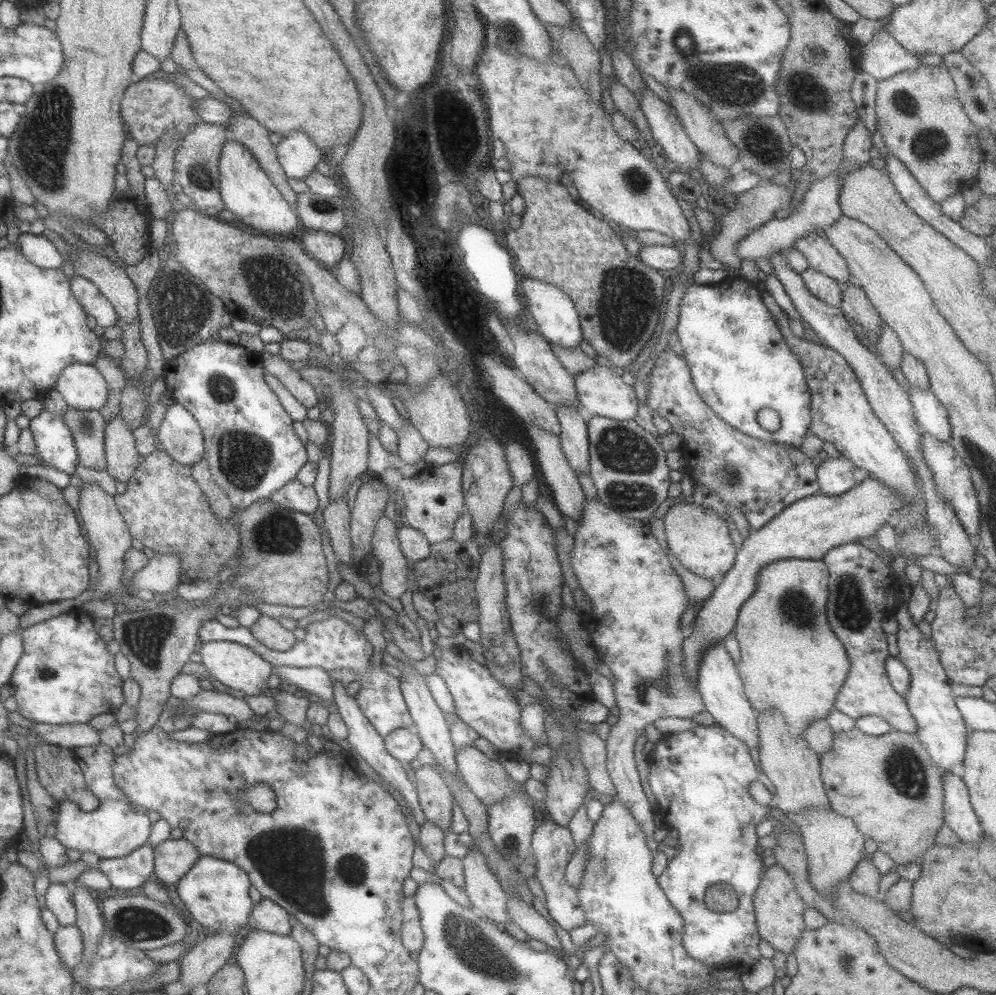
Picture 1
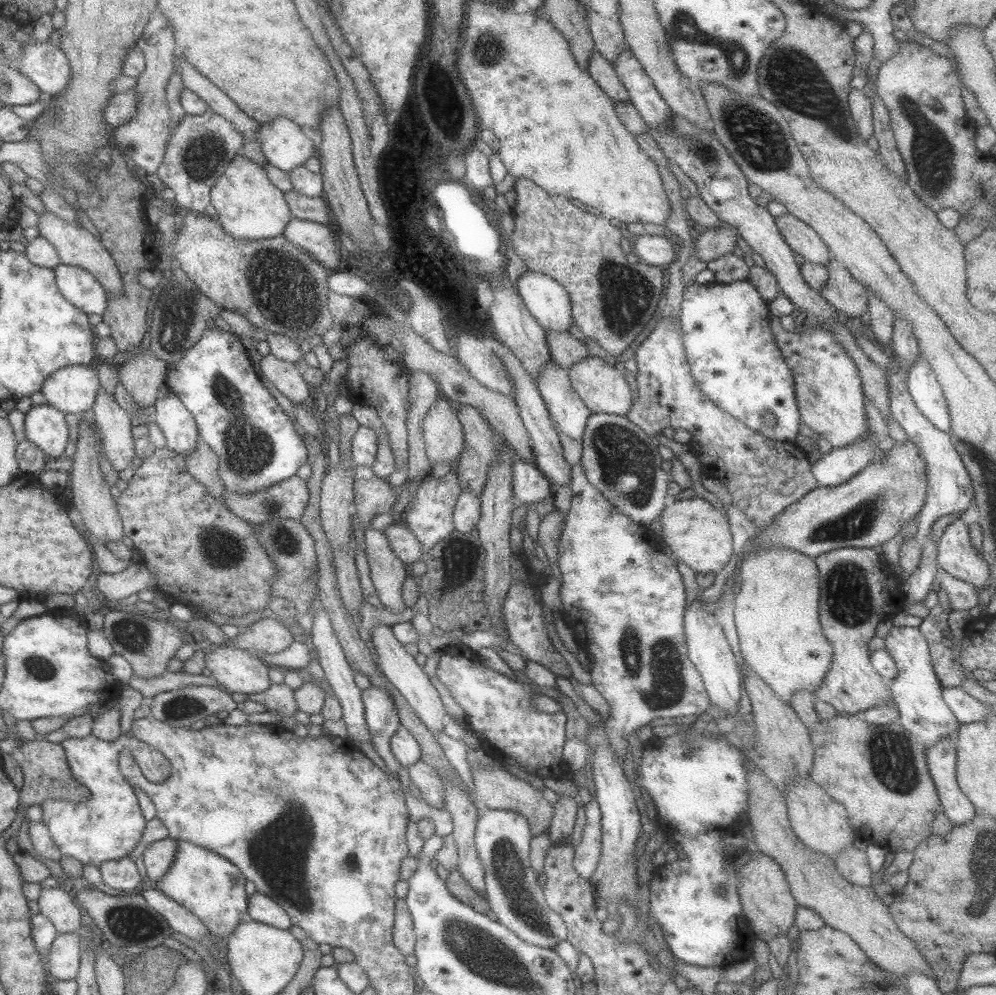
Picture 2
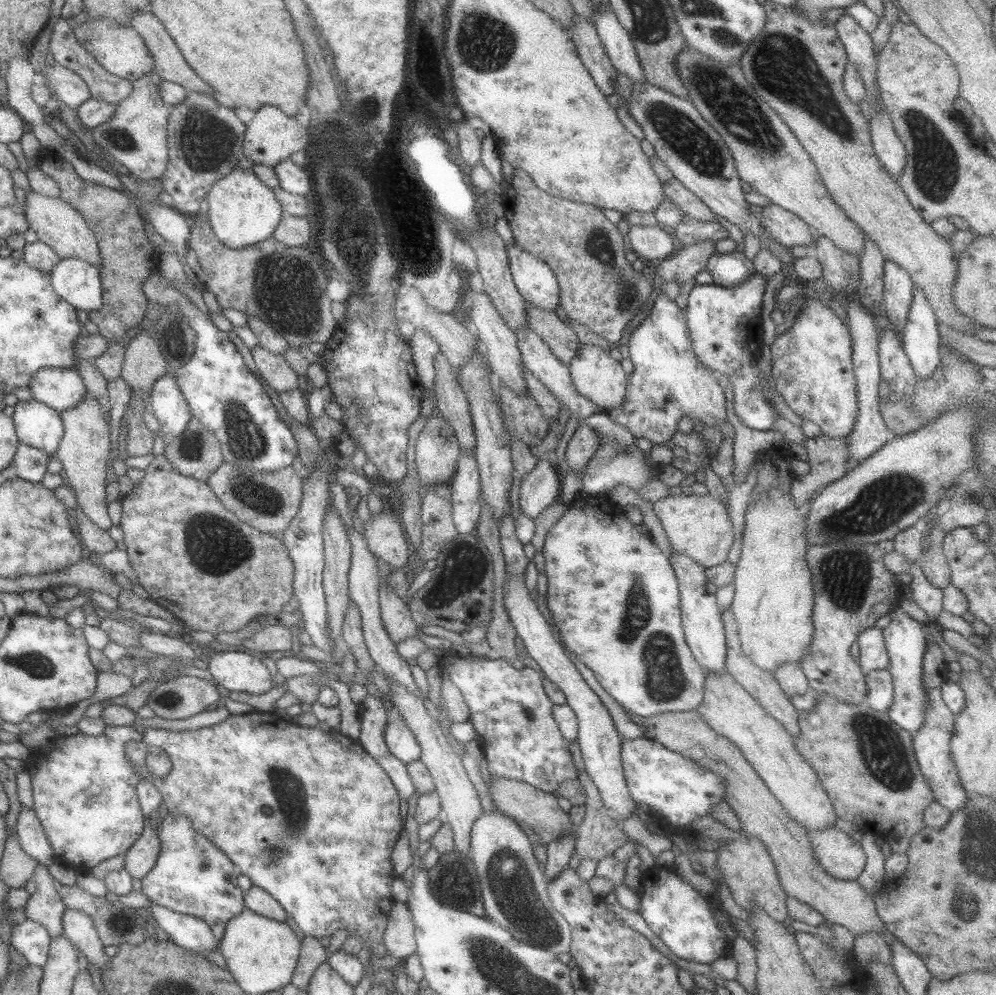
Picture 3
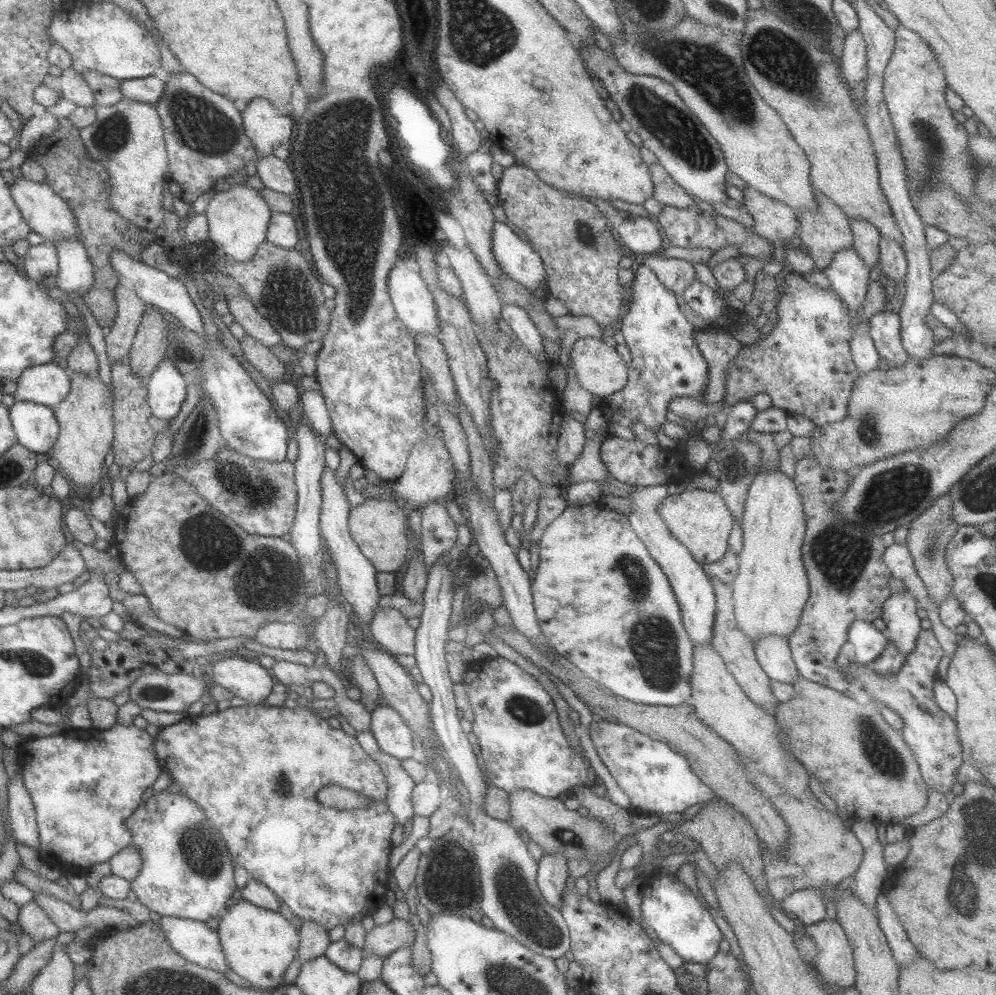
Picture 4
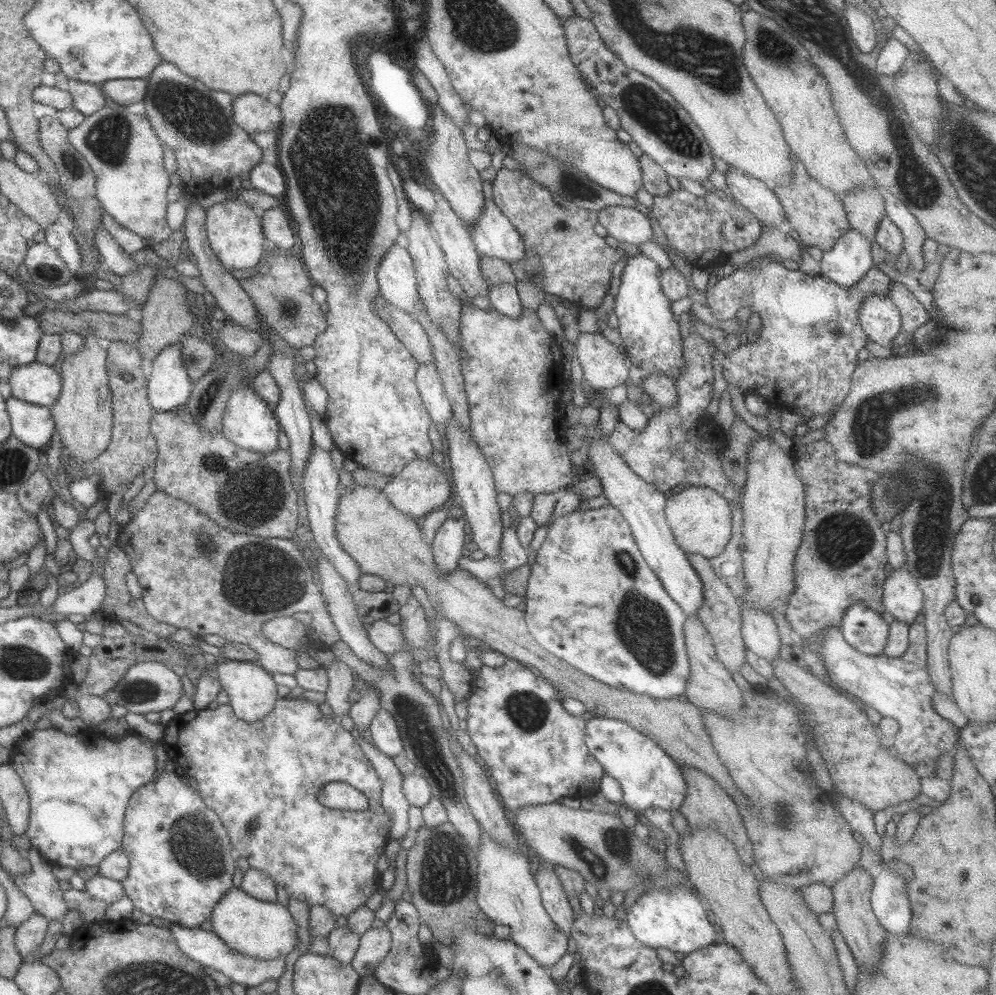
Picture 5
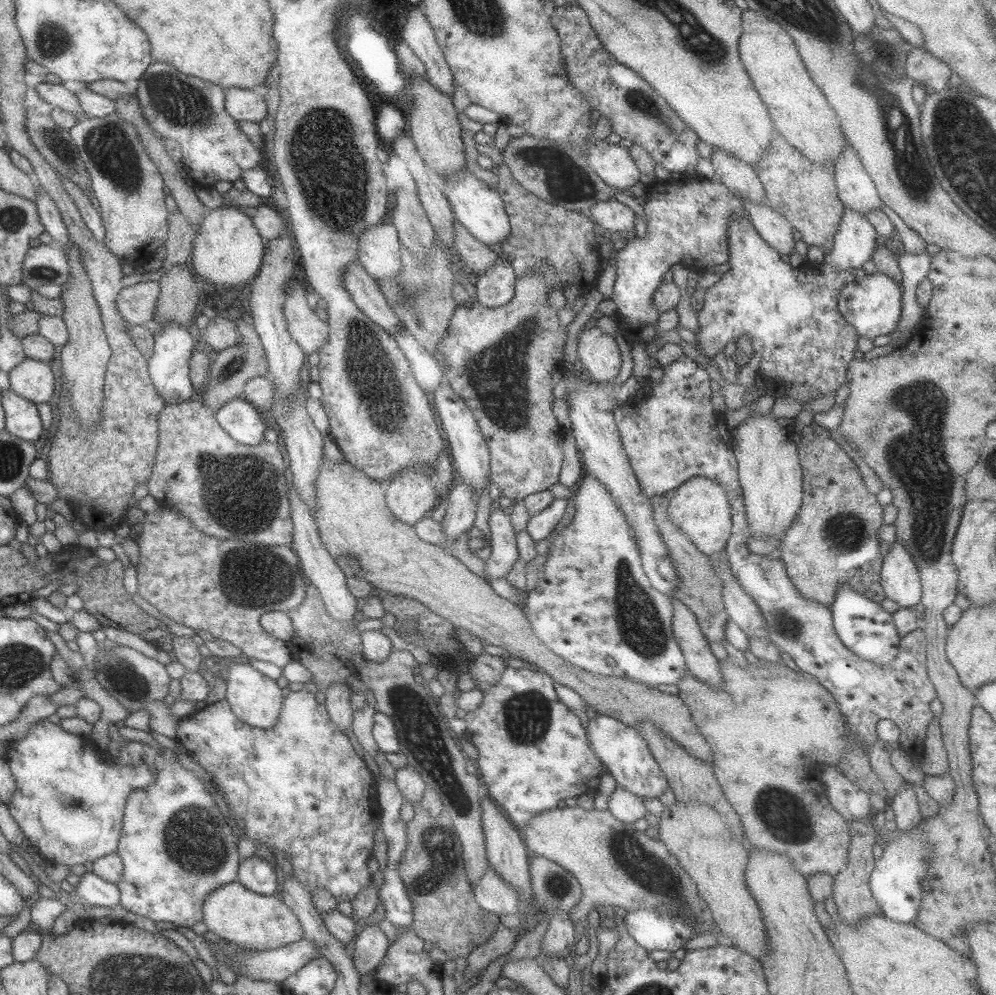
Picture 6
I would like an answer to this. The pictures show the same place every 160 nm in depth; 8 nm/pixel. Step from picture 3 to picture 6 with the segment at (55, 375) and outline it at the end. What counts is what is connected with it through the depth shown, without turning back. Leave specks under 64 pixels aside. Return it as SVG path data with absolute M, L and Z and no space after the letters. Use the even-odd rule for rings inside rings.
M26 357L9 372L10 389L35 402L47 403L54 394L54 372L48 362Z

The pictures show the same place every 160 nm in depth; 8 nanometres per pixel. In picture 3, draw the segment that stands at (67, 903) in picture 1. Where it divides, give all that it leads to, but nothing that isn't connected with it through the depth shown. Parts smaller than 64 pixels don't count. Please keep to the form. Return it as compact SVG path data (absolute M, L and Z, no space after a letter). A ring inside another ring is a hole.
M38 865L31 880L36 883L37 889L25 905L26 918L47 928L52 939L59 937L64 932L62 913L67 906L57 893L56 880L46 865Z

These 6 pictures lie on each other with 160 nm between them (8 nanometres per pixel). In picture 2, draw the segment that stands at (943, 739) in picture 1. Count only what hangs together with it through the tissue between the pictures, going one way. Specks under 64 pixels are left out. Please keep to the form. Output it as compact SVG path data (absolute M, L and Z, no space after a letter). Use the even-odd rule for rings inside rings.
M893 626L884 638L884 643L886 643L885 650L894 659L897 668L896 676L888 684L897 708L882 705L870 707L855 715L878 726L899 722L908 732L920 738L927 747L944 737L952 738L961 723L943 701L943 686L935 673L925 636L918 627Z

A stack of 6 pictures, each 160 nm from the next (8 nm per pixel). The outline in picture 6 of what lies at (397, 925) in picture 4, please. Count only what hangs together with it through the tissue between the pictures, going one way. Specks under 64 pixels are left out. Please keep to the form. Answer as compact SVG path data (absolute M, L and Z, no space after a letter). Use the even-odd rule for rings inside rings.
M366 925L357 935L353 963L361 975L376 970L386 957L389 947L388 938L380 925Z

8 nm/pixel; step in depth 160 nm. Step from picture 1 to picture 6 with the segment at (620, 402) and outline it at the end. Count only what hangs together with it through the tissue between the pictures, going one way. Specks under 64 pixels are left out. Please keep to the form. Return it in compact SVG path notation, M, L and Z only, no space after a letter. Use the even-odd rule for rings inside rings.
M594 324L578 336L578 360L592 376L591 380L611 383L621 369L621 352L616 339Z

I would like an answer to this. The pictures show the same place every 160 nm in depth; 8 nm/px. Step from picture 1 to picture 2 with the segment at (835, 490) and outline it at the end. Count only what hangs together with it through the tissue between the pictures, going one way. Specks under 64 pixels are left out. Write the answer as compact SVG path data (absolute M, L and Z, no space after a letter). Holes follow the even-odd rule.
M865 400L865 411L867 418L867 435L865 439L860 439L848 446L833 448L831 452L822 455L821 458L811 466L812 474L820 486L831 487L838 486L843 482L848 482L850 478L856 476L859 470L875 460L874 454L877 454L883 445L891 442L888 434L887 421L879 413L878 407L874 406L872 401Z

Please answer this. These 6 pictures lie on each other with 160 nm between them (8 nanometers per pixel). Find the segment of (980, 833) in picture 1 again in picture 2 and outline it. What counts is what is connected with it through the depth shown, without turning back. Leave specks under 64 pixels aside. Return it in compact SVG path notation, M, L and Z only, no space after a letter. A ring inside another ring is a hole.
M944 737L930 745L925 755L930 776L942 803L942 812L956 826L972 821L976 814L975 806L959 788L956 778L957 754L951 738Z

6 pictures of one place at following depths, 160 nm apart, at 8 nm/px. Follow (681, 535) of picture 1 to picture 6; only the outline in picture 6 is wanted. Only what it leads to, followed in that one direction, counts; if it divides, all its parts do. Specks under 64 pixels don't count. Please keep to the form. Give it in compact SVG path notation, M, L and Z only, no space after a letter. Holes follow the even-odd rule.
M703 476L689 478L681 484L668 504L670 522L678 526L696 549L709 557L722 552L732 534L732 512L727 493L715 480Z

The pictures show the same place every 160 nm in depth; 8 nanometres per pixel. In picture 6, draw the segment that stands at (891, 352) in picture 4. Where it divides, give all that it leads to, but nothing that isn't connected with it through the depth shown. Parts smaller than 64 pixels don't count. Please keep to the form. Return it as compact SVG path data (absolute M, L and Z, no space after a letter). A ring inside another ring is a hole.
M877 271L859 278L853 285L841 290L838 299L839 312L855 326L860 336L874 339L876 336L889 335L896 328L902 315L902 295L901 283Z

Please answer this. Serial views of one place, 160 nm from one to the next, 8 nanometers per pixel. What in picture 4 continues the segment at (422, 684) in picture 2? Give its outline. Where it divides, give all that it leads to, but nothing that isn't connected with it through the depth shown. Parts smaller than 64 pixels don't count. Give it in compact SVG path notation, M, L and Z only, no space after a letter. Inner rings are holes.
M326 466L323 470L320 482L322 487L322 512L320 512L320 533L322 539L328 548L328 554L336 567L338 573L338 587L344 598L349 602L354 612L354 622L360 631L367 636L369 622L374 616L373 608L377 605L380 595L378 583L376 583L376 574L378 571L374 569L374 565L362 555L362 551L352 535L350 535L350 527L348 520L350 518L350 504L346 498L343 486L336 480L336 470Z

